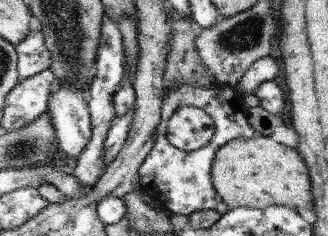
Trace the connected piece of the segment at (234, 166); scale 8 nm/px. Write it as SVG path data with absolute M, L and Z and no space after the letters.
M254 135L251 139L230 141L216 153L212 182L219 197L228 206L259 208L283 206L298 212L312 209L312 183L308 167L296 149L273 141L270 136Z

